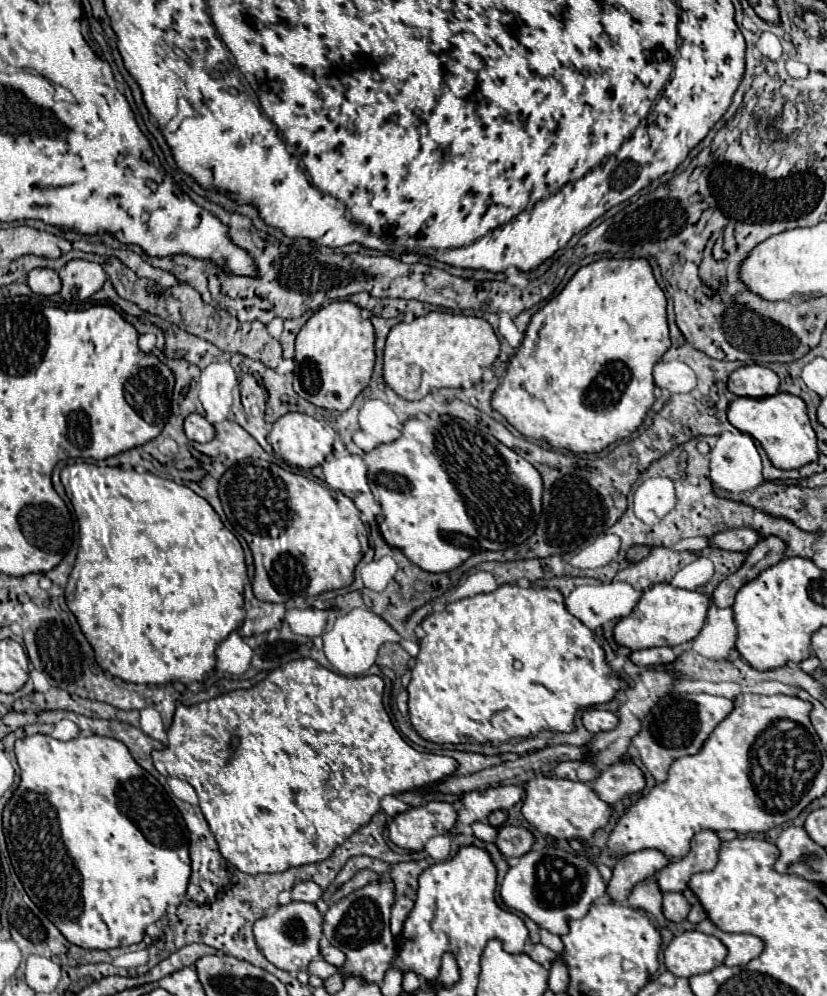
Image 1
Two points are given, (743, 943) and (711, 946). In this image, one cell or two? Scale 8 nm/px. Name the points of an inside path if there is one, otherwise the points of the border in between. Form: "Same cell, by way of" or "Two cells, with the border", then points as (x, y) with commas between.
Two cells, with the border (696, 929), (700, 932), (714, 935), (724, 943), (724, 946), (727, 948), (727, 956), (723, 965)

